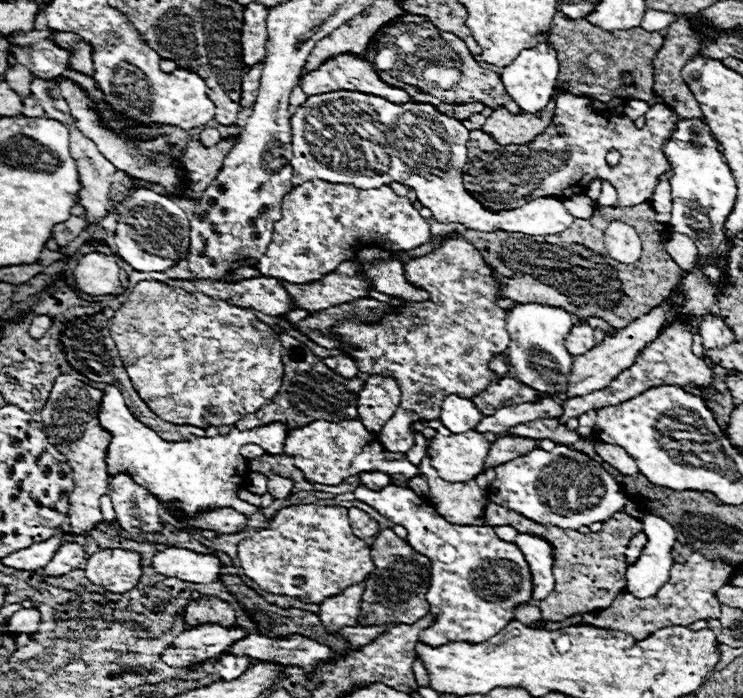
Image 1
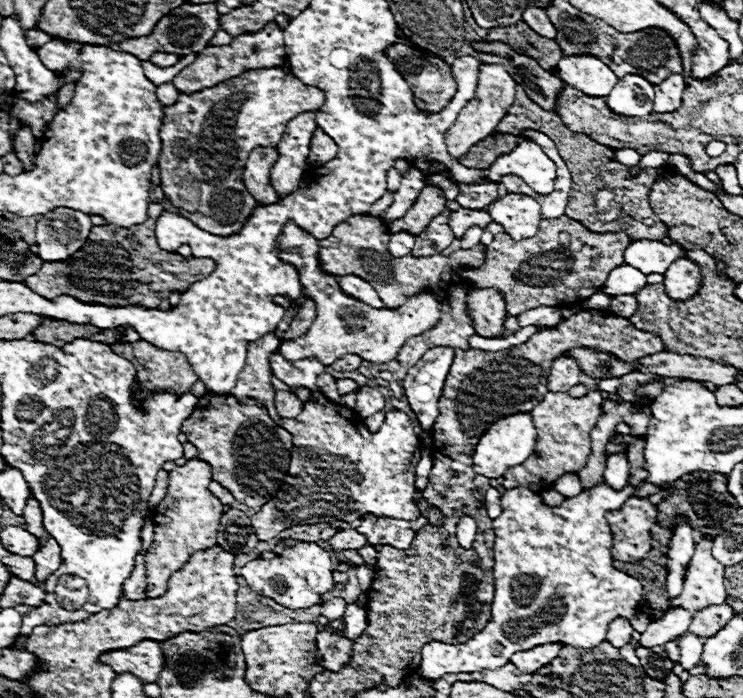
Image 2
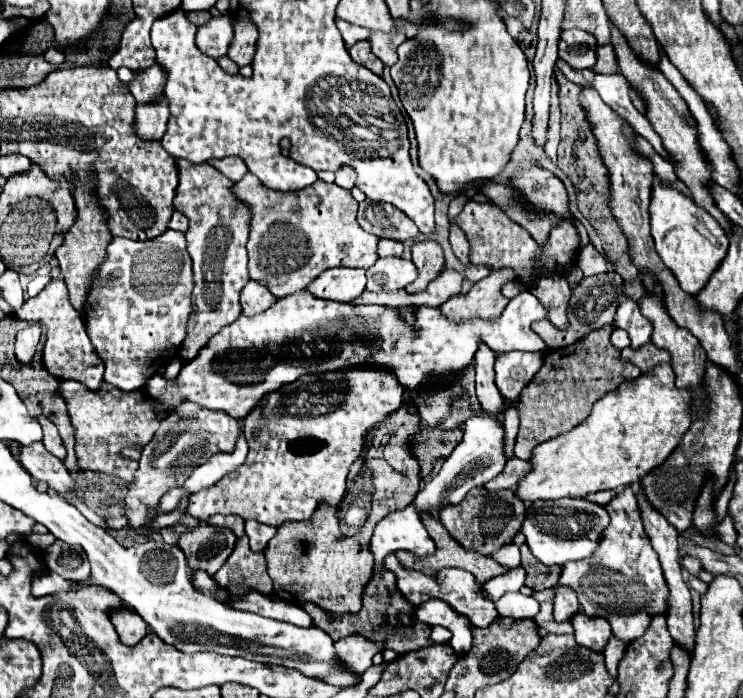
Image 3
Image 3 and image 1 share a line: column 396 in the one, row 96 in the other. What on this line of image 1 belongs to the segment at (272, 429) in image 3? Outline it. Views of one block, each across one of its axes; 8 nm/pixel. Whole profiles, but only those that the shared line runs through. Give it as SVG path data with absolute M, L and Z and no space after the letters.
M346 54L346 56L336 56L328 62L324 62L320 68L308 72L304 78L302 78L302 90L308 94L308 96L316 96L316 94L326 94L326 92L332 92L332 90L360 90L364 94L378 94L382 98L388 98L390 102L410 102L408 94L404 94L404 90L400 88L392 88L390 84L382 82L378 78L378 74L372 70L372 66L364 60L364 56L360 54Z

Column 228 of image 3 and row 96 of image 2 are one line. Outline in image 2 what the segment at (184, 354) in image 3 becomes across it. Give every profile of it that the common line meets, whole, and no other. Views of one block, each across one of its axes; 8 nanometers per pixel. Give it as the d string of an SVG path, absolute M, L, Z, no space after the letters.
M258 68L248 70L232 82L224 82L220 86L202 90L200 94L180 94L174 106L164 108L164 122L160 128L162 138L162 152L158 158L160 176L162 176L162 190L164 196L182 212L184 218L192 220L196 226L210 230L212 234L228 236L240 230L244 218L252 214L252 206L256 200L248 194L244 186L244 162L252 148L256 146L276 146L282 138L288 118L304 110L318 110L324 104L324 92L312 86L304 86L296 76L284 74L280 68Z

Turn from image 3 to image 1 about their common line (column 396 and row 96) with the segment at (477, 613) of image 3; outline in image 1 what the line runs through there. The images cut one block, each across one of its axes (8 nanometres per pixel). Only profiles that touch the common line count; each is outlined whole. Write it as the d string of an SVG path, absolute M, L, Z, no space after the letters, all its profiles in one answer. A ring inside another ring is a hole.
M560 94L556 100L556 114L554 114L554 120L548 126L548 130L524 146L516 146L516 144L502 146L502 144L494 142L494 138L490 134L486 134L482 130L472 130L470 140L466 144L466 148L468 148L468 162L464 166L466 190L472 192L474 198L478 198L478 202L482 202L486 208L512 210L512 208L524 206L530 200L542 198L542 196L554 196L556 194L560 198L572 198L576 194L584 194L590 180L598 176L600 180L610 180L616 186L616 190L618 190L616 208L635 206L650 199L654 194L656 184L658 184L658 178L670 170L668 168L670 162L664 156L662 148L664 148L664 142L670 138L670 134L676 130L676 124L678 124L676 112L672 112L664 104L655 104L649 108L645 115L646 126L642 130L638 130L634 126L634 122L624 118L624 116L616 116L616 114L604 112L604 110L592 110L590 102L592 102L592 98L588 98L588 96ZM558 124L564 126L564 134L556 132ZM612 148L622 152L622 160L618 166L610 166L606 162L606 154ZM512 164L516 168L510 168Z

